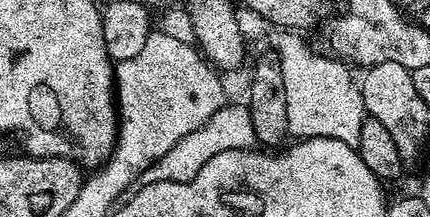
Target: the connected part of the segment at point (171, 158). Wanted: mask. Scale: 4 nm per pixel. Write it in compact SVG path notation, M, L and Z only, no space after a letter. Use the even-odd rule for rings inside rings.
M226 103L219 111L215 111L215 115L211 115L211 119L207 119L207 123L203 123L203 127L199 127L199 131L183 135L183 139L179 139L179 143L175 143L175 147L163 155L163 159L147 167L139 181L141 185L150 185L156 181L190 181L199 175L199 171L203 171L203 163L207 163L207 159L215 159L215 155L223 151L252 149L257 144L248 108L244 104Z

